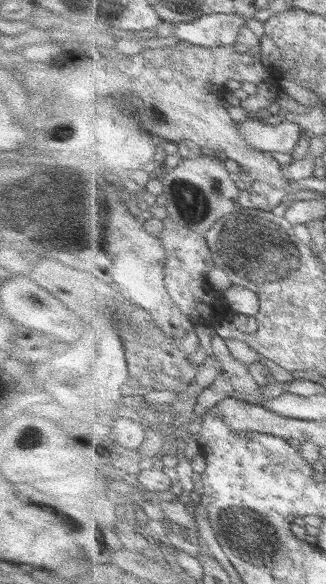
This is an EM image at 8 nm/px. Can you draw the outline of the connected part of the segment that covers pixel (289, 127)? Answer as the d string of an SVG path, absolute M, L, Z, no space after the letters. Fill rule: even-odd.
M259 116L249 121L239 122L237 125L247 144L273 154L274 152L285 154L295 152L295 146L301 141L303 132L303 129L293 121L285 120L279 125L265 124L261 122Z

